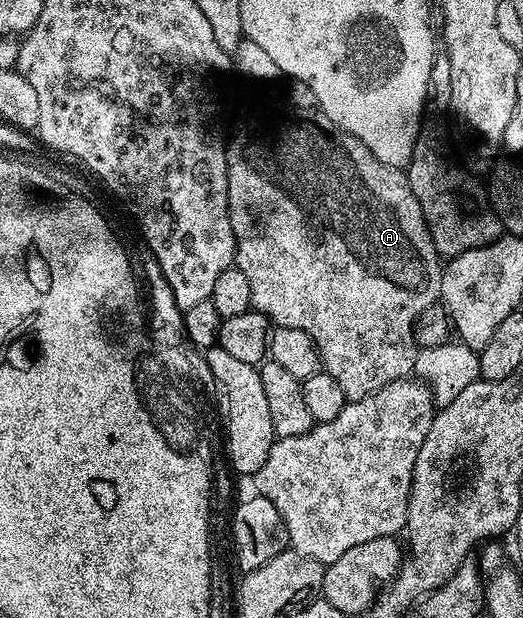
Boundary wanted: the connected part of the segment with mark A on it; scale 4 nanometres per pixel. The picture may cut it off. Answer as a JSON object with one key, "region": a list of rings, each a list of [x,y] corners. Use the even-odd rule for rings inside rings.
{"region":[[[245,40],[239,42],[239,46],[232,50],[232,66],[237,73],[239,70],[244,77],[250,78],[250,91],[247,92],[246,103],[242,106],[242,119],[238,122],[238,131],[235,132],[234,138],[232,134],[226,148],[228,212],[236,240],[234,261],[238,270],[244,272],[244,277],[248,279],[248,289],[252,292],[251,307],[268,316],[274,326],[300,328],[300,332],[308,332],[308,336],[312,336],[320,352],[323,371],[330,374],[332,380],[337,380],[340,388],[344,388],[347,402],[355,402],[384,388],[384,384],[392,384],[414,374],[414,361],[420,349],[418,343],[414,341],[416,316],[420,316],[424,308],[439,301],[444,266],[440,261],[438,249],[434,246],[428,224],[424,220],[420,200],[416,200],[406,178],[405,169],[380,164],[380,160],[372,156],[370,149],[359,138],[341,130],[332,120],[328,120],[316,96],[312,96],[312,88],[308,88],[300,80],[289,78],[269,58],[268,52],[260,48],[260,44],[252,44]]]}

